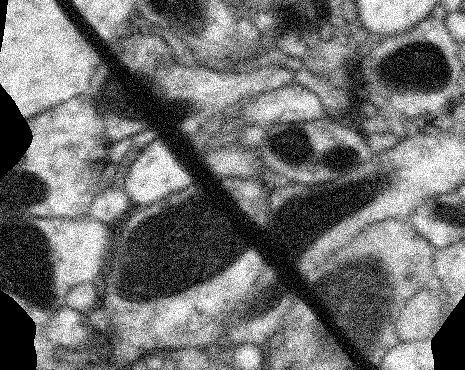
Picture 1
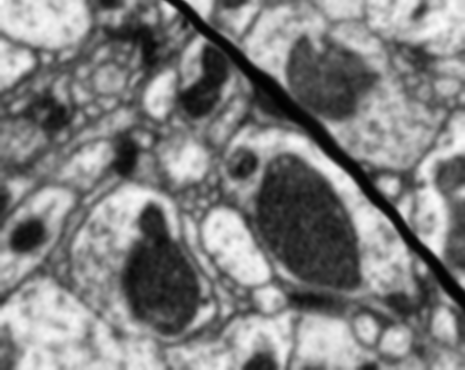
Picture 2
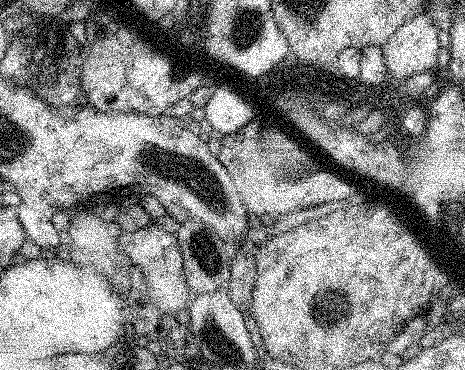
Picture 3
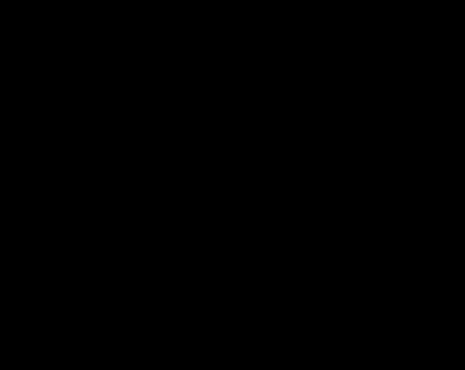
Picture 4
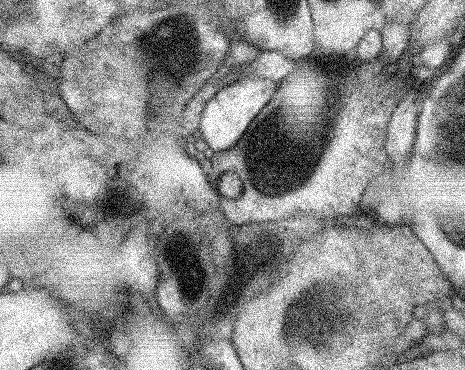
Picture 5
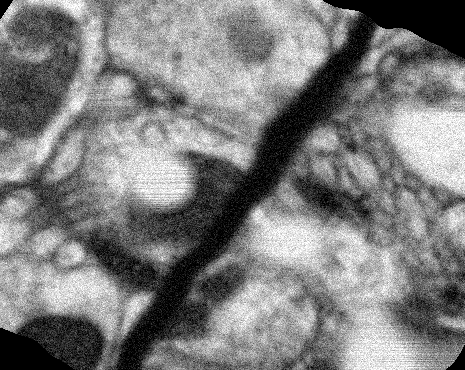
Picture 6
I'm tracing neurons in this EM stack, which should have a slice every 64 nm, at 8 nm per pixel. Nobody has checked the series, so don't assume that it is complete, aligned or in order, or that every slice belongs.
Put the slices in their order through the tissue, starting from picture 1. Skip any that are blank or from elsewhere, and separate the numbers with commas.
1, 2, 5, 6, 3

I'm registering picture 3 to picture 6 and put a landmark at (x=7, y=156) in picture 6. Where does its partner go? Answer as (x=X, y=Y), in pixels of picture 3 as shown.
(x=459, y=114)

